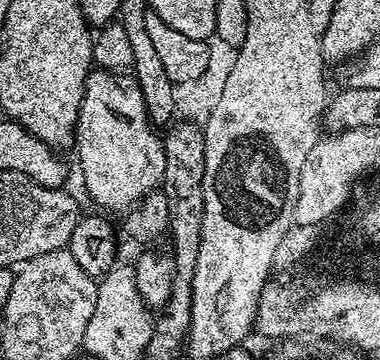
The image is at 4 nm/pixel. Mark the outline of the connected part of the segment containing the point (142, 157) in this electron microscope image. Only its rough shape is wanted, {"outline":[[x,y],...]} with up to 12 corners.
{"outline":[[91,70],[72,146],[103,212],[161,184],[162,141],[129,74]]}

